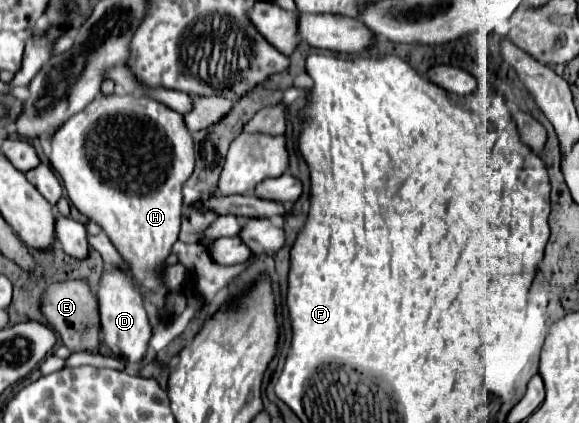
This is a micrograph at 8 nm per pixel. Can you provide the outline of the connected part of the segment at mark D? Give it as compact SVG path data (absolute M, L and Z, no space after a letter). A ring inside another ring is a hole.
M120 270L104 272L100 280L98 298L100 298L100 322L104 326L104 344L112 350L116 358L122 356L132 364L140 362L146 356L146 346L152 336L152 326L148 312L144 308L142 294L132 286L132 276Z

